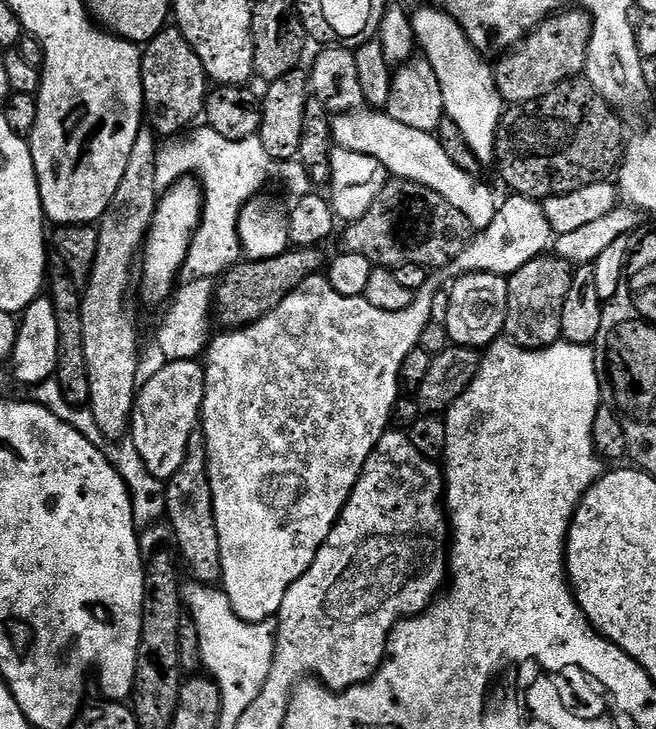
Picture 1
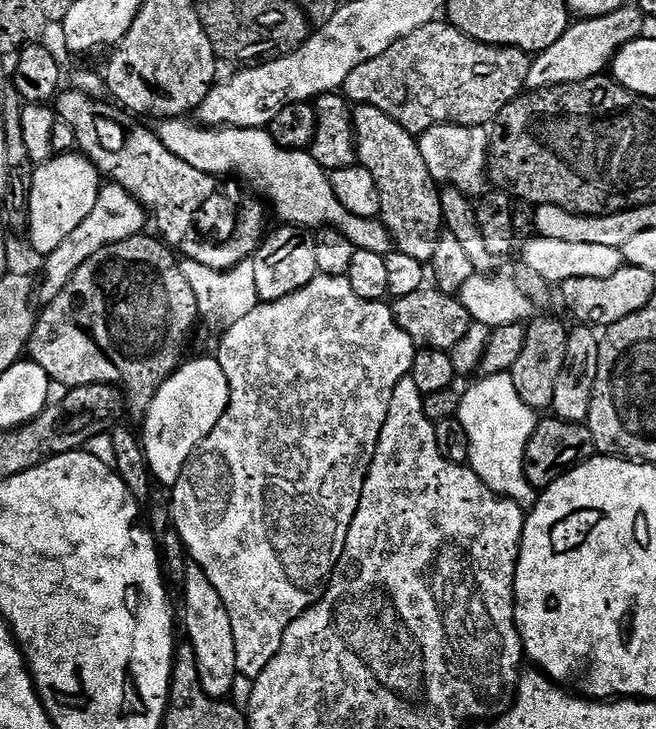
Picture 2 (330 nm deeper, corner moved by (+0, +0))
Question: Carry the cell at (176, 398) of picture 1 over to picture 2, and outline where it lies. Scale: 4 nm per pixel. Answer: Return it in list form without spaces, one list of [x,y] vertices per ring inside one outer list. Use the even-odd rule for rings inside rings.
[[[204,356],[201,360],[191,360],[181,364],[179,368],[173,371],[169,380],[162,382],[158,394],[154,394],[154,402],[150,402],[147,412],[142,417],[144,453],[146,454],[148,469],[151,470],[153,481],[157,485],[171,486],[178,482],[182,470],[188,465],[197,446],[207,438],[210,430],[214,430],[214,426],[218,426],[222,414],[226,414],[228,409],[230,386],[226,382],[226,374],[222,370],[219,359],[212,357],[211,360],[210,357]]]

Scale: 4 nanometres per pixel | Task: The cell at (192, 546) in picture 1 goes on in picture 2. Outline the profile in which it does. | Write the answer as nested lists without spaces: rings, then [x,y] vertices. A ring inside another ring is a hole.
[[[189,567],[188,577],[184,580],[184,616],[182,612],[182,628],[188,631],[187,643],[192,645],[198,662],[198,678],[202,682],[202,690],[210,694],[210,698],[222,700],[231,697],[232,687],[238,681],[238,658],[234,650],[234,626],[230,626],[230,614],[218,598],[218,590],[210,586],[210,578],[202,569]]]

